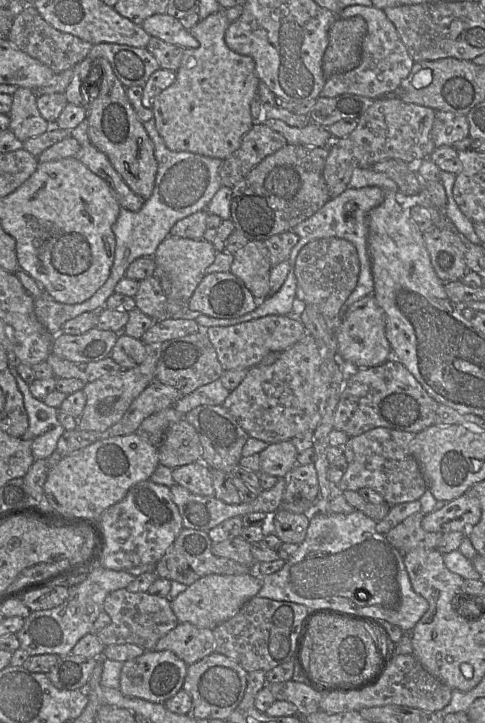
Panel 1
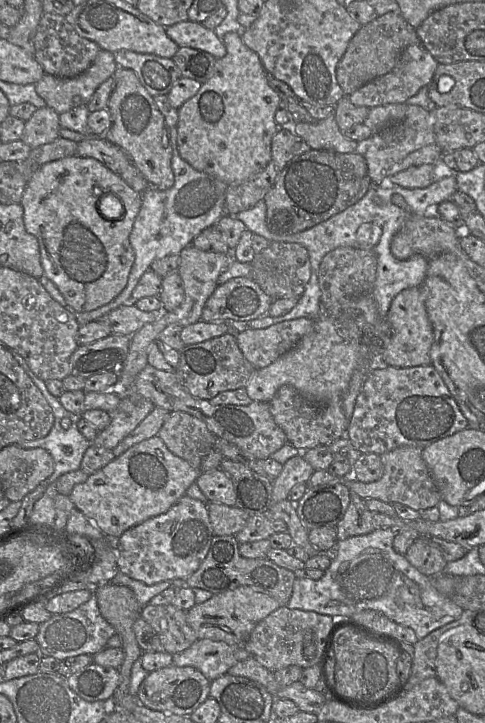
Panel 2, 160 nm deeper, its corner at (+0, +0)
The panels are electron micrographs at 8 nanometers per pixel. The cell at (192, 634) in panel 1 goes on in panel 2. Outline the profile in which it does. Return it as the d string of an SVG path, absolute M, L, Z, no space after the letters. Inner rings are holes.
M197 639L188 649L173 655L174 666L193 667L209 681L227 674L234 663L234 647L211 639Z

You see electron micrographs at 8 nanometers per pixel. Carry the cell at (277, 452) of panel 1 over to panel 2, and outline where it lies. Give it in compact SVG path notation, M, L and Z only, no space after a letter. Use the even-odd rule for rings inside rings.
M302 454L290 458L283 464L280 475L273 479L274 503L287 500L290 490L297 484L307 482L313 472Z

